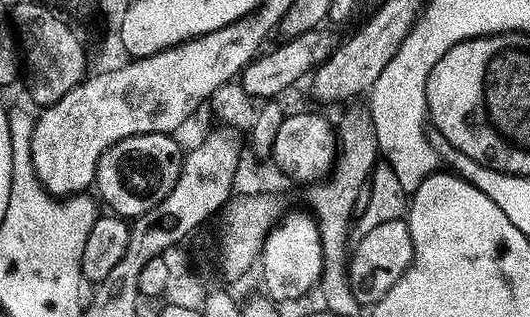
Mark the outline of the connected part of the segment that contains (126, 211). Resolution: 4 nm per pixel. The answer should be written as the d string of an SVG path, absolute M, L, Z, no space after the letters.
M160 134L128 138L102 155L98 163L96 192L101 203L110 207L107 209L111 213L123 218L143 216L159 208L164 198L176 190L176 182L180 182L182 177L184 148L174 139L173 135Z

